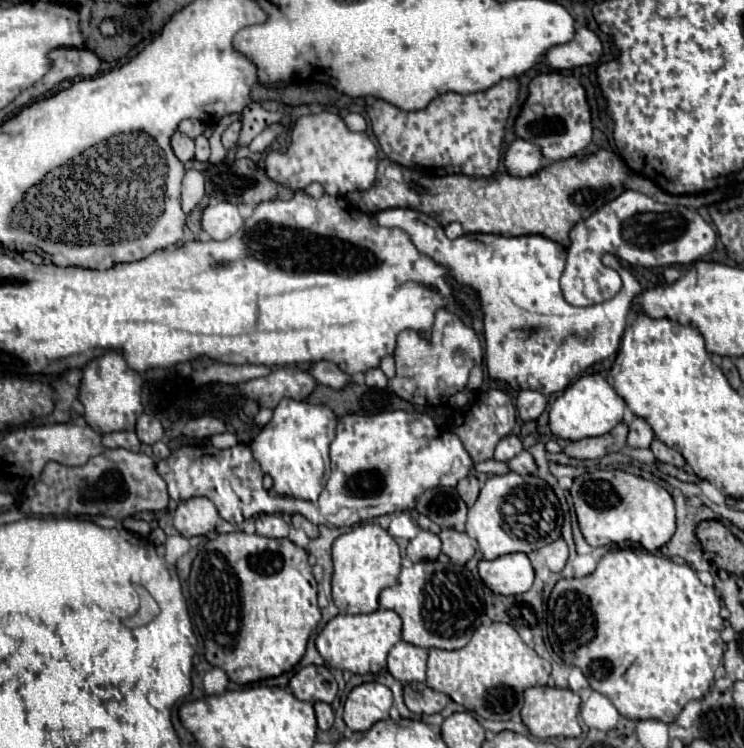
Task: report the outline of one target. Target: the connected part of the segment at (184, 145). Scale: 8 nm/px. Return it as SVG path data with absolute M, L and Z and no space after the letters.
M175 132L171 136L171 148L175 152L175 156L181 160L181 162L189 162L193 160L193 152L195 152L195 144L189 136L181 134L181 132Z

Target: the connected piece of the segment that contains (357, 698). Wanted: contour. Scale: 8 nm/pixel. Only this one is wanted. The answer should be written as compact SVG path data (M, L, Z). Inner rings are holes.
M367 682L355 686L347 700L343 720L353 732L369 730L375 722L389 718L389 708L393 704L391 690L379 682Z

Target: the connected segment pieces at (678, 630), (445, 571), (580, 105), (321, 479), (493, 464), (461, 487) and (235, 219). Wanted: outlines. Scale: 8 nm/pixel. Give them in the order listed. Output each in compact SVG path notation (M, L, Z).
M617 546L599 560L593 574L559 580L547 604L547 622L557 636L551 638L555 654L567 664L579 666L589 686L605 694L621 716L631 720L653 718L671 724L689 700L699 700L709 692L713 674L725 652L725 642L721 640L725 622L719 616L721 598L697 578L697 572L689 564L677 566L669 558L645 549L619 550Z
M417 562L409 568L401 568L401 574L393 586L387 586L379 594L379 608L393 610L403 620L403 640L421 648L463 648L473 632L481 626L485 612L483 584L473 578L465 566L453 562Z
M539 74L529 82L529 96L515 118L515 136L525 142L535 142L541 148L541 156L547 162L559 162L581 152L593 136L591 108L587 104L587 92L579 78L563 74Z
M283 398L273 410L271 422L251 442L253 458L261 470L273 478L279 496L315 502L329 478L329 444L335 436L337 416L323 404L307 404Z
M485 460L485 462L477 462L475 464L477 472L483 474L507 474L509 466L505 462L497 462L497 460Z
M473 474L467 476L467 478L463 478L463 480L457 484L457 492L459 492L461 500L463 500L467 506L473 506L473 504L475 504L475 500L477 500L477 496L479 496L479 490L481 490L479 480L477 480Z
M217 202L203 210L201 226L213 240L225 240L243 226L243 218L231 202Z

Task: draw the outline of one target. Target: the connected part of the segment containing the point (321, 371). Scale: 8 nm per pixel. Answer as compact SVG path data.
M317 362L317 364L311 366L309 372L315 376L315 380L317 380L319 384L331 386L331 388L335 388L335 390L345 388L345 386L351 384L351 380L353 380L349 374L341 372L341 368L337 368L337 364L333 364L333 362Z

